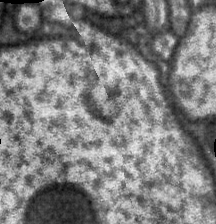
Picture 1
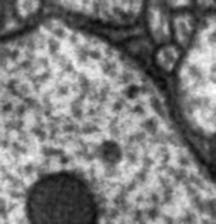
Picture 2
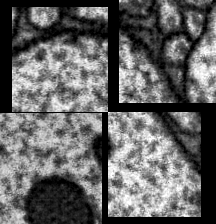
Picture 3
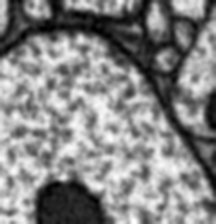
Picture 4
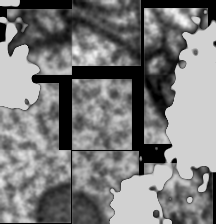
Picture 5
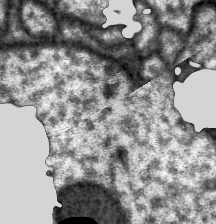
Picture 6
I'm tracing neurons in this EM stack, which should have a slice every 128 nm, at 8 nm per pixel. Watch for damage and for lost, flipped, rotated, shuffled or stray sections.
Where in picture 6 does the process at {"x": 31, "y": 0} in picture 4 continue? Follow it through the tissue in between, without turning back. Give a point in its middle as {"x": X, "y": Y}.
{"x": 39, "y": 21}

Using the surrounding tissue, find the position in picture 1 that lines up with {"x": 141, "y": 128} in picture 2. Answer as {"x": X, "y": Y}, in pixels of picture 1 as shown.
{"x": 138, "y": 116}

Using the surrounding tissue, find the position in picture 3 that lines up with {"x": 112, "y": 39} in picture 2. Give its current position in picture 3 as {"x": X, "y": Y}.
{"x": 123, "y": 29}

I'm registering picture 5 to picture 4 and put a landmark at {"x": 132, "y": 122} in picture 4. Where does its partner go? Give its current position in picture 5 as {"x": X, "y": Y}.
{"x": 120, "y": 126}

